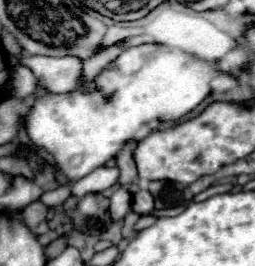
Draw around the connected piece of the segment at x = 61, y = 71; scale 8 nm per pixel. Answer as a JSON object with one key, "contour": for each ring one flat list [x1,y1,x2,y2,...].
{"contour":[[24,56,24,66,30,66,38,78,36,94,44,92,70,92,76,88,76,78,82,72,82,60,78,56]]}

